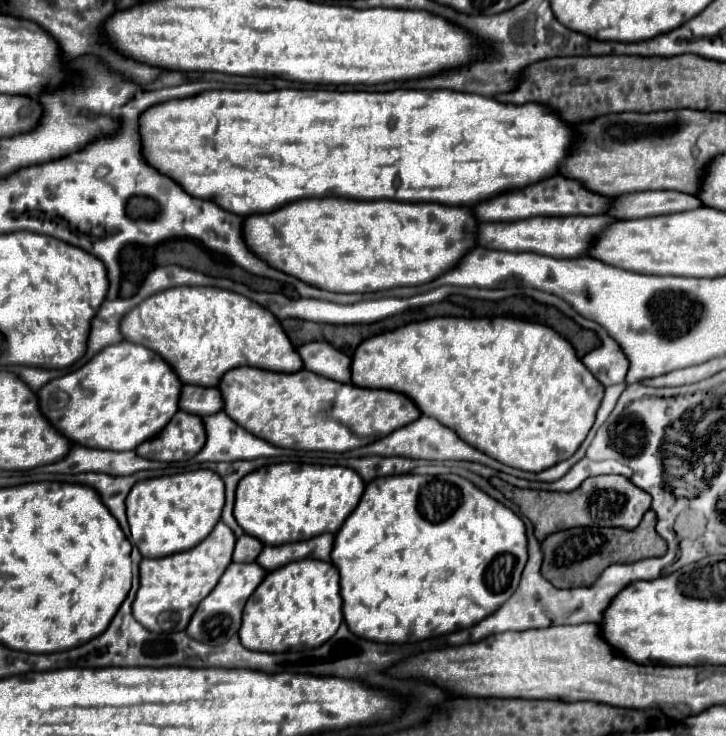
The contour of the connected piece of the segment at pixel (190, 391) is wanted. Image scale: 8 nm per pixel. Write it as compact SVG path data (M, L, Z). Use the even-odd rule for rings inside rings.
M183 386L181 398L179 398L179 410L205 416L215 414L221 410L221 394L217 394L217 388L203 388L203 386Z

